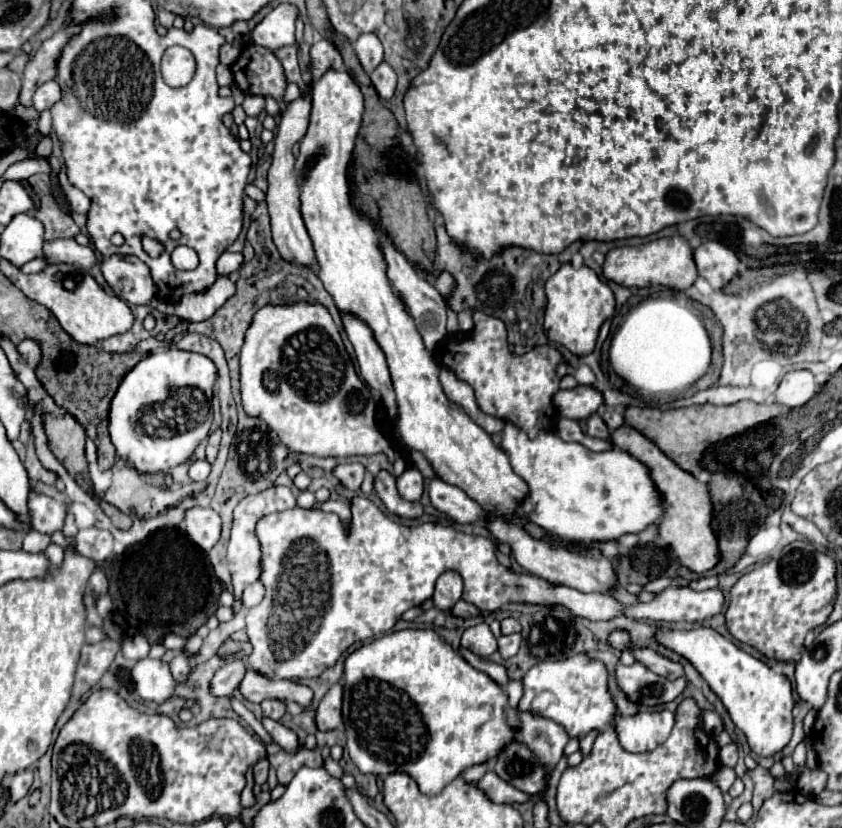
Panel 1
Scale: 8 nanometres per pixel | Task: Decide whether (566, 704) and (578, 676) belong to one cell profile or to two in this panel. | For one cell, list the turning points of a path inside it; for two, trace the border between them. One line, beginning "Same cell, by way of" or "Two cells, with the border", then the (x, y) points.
Same cell, by way of (565, 688)

